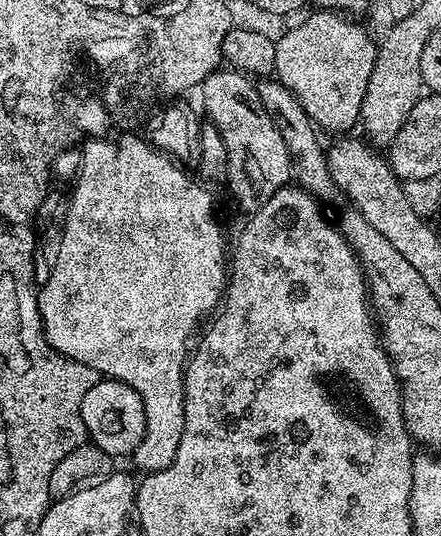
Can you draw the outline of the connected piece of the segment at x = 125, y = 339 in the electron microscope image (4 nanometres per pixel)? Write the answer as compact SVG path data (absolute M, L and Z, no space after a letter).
M120 134L115 138L92 138L85 143L88 145L84 148L84 161L80 164L80 173L76 176L72 197L68 200L68 217L64 220L64 233L61 234L60 245L56 248L56 261L52 264L52 273L49 274L48 281L39 289L38 299L40 321L49 346L74 362L82 362L82 366L90 366L95 372L100 373L101 377L130 386L136 391L138 398L142 398L142 406L146 410L146 434L142 434L142 442L138 442L130 460L141 468L141 473L147 474L166 470L166 466L174 462L174 454L178 454L178 445L182 443L184 369L190 355L190 345L197 335L196 327L204 319L207 321L221 307L226 295L230 275L230 240L224 237L224 228L216 221L216 204L212 201L211 190L208 189L211 187L201 183L193 173L192 177L188 173L191 171L175 156L161 152L143 135L140 135L141 137L128 135L132 134Z

